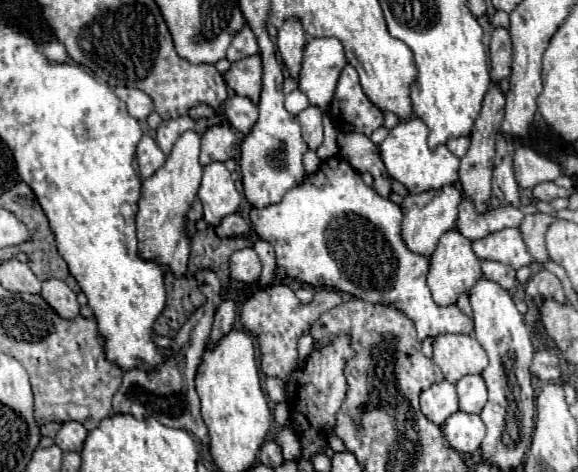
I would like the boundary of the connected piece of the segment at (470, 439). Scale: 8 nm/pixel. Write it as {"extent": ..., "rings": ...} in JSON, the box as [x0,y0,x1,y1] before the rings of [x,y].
{"extent":[442,412,486,454],"rings":[[[456,412],[442,424],[442,432],[454,450],[460,454],[474,454],[484,440],[486,426],[478,414]]]}

